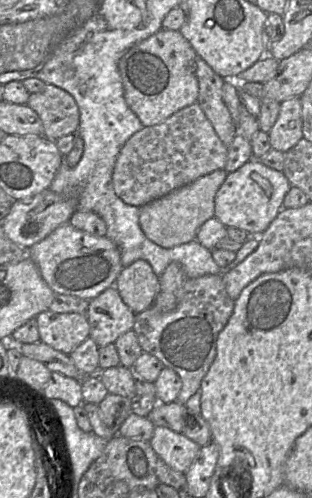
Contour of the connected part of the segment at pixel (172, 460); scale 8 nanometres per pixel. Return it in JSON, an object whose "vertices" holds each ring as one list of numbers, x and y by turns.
{"vertices":[[164,426,154,427,149,443,171,469,182,473,189,469,201,448,182,433]]}

